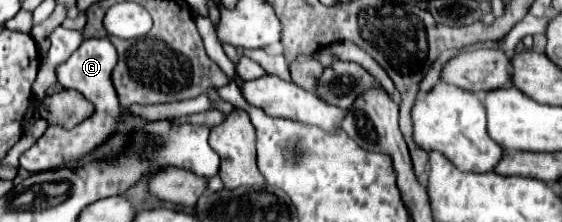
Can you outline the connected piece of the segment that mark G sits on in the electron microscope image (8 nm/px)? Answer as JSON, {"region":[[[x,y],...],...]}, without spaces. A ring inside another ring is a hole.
{"region":[[[102,37],[102,39],[84,41],[64,63],[56,67],[58,83],[66,89],[78,89],[94,105],[94,113],[86,121],[82,121],[78,127],[70,130],[58,125],[49,125],[44,135],[26,153],[22,153],[22,157],[19,158],[19,166],[33,173],[60,169],[70,163],[78,163],[82,157],[90,155],[96,147],[100,147],[112,137],[118,121],[126,117],[118,103],[116,89],[112,85],[112,69],[116,61],[118,61],[118,55],[116,55],[114,45],[110,43],[108,37]]]}

